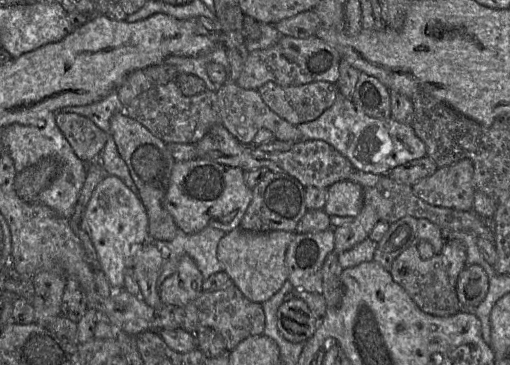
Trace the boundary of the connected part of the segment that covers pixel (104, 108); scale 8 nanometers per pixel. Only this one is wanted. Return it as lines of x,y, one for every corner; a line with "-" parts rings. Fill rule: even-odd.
112,91
103,99
84,106
68,106
60,110
61,113
76,113
93,121
100,129
110,133
110,118
113,114
124,111
117,92

